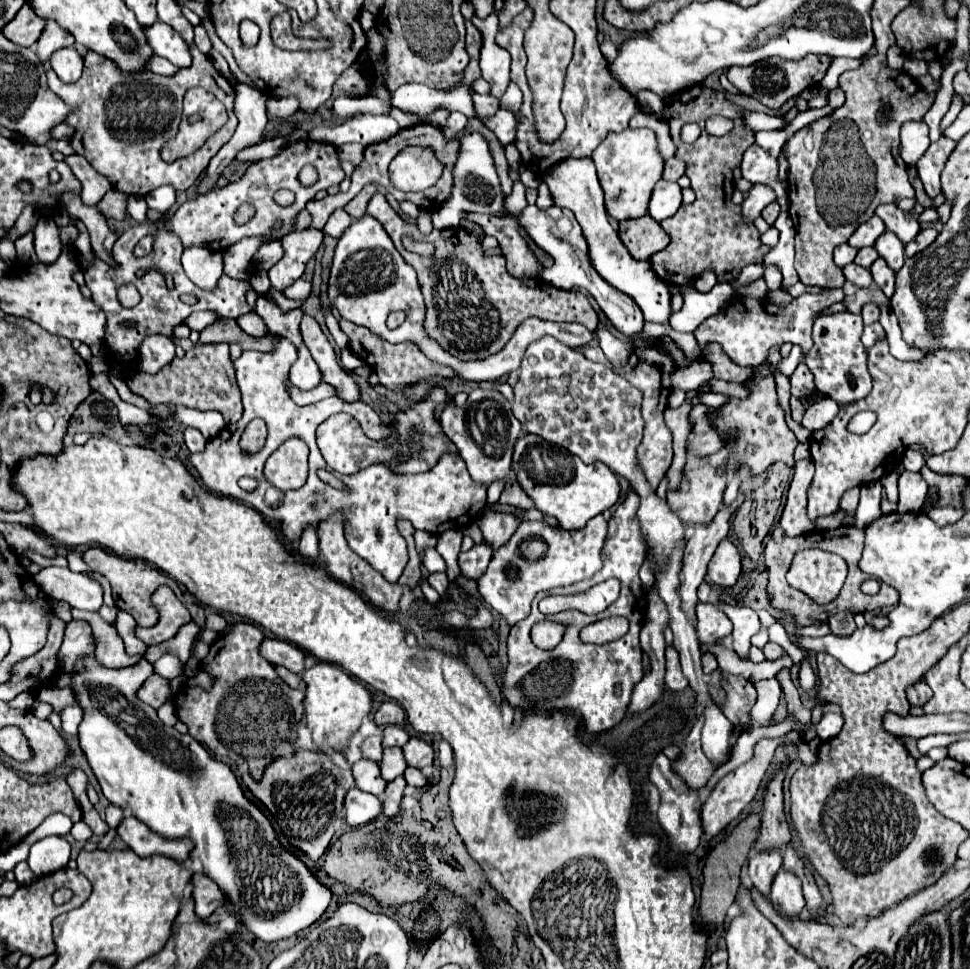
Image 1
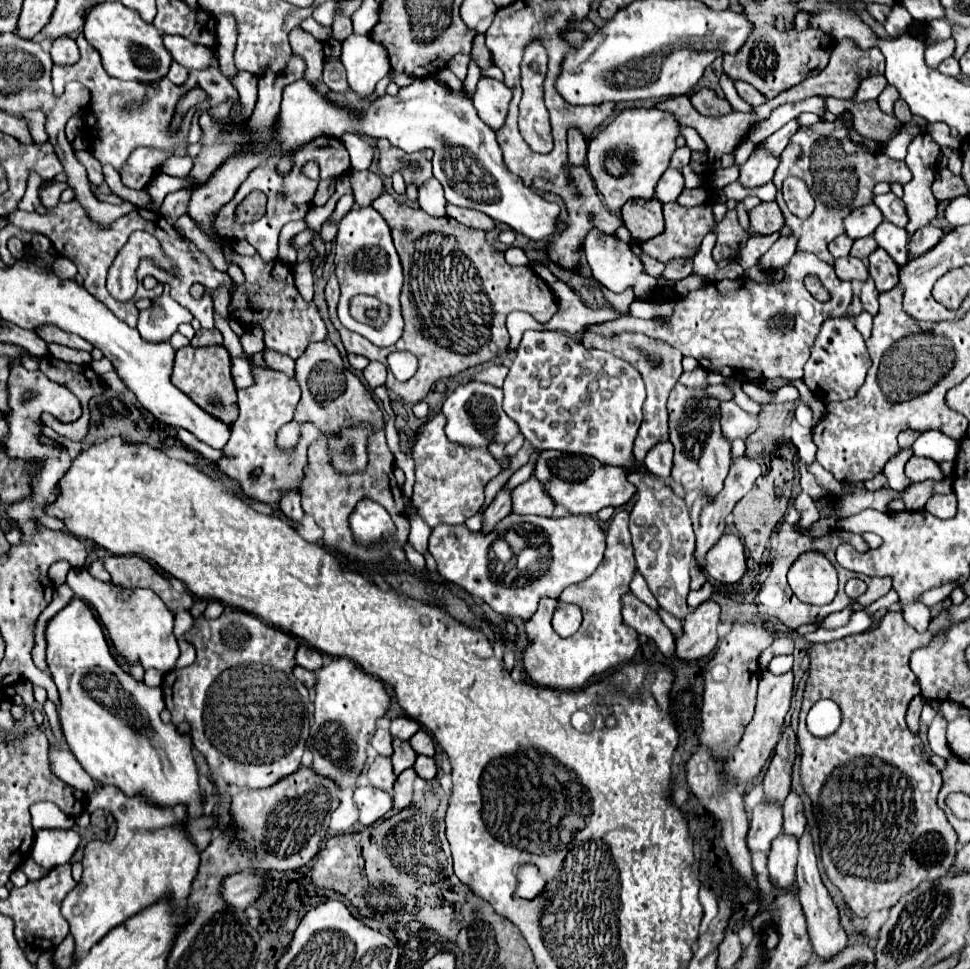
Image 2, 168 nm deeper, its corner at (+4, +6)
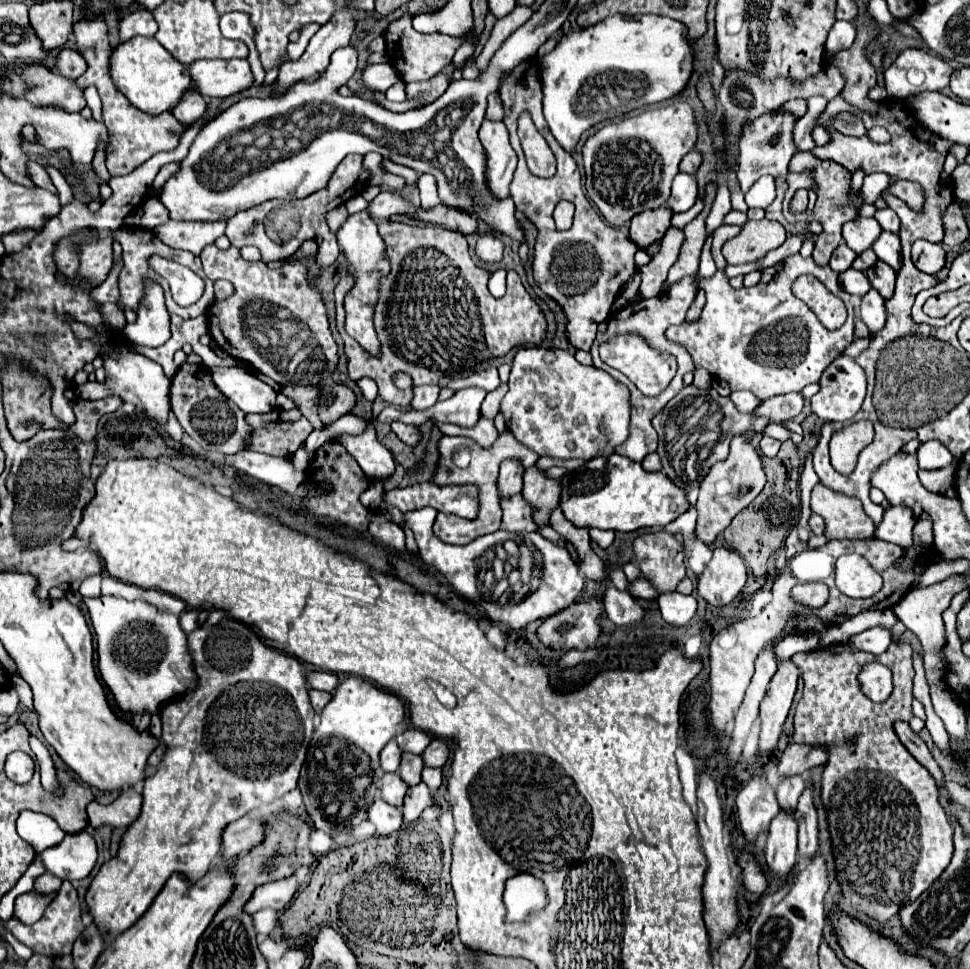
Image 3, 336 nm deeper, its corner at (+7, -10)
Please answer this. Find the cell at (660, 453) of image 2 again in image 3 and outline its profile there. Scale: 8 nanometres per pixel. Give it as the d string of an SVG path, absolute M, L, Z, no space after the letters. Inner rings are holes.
M654 452L646 456L646 460L642 462L642 468L644 468L646 472L660 472L660 470L662 470L662 463L659 455Z

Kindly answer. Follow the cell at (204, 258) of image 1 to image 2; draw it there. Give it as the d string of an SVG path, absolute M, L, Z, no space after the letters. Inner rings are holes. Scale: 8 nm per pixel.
M179 190L179 192L171 192L165 196L163 204L161 204L161 216L165 216L165 220L169 220L171 224L177 222L177 218L181 214L185 214L187 210L187 204L189 204L189 198L191 198L191 192L189 190Z

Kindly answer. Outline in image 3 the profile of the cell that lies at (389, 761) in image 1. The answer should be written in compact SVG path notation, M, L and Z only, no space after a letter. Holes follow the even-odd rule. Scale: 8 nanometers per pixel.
M404 752L404 754L402 754L400 768L398 768L398 774L400 774L400 778L402 778L408 786L414 786L414 784L420 782L420 772L422 772L422 768L424 768L424 764L422 764L422 758L420 758L420 756Z

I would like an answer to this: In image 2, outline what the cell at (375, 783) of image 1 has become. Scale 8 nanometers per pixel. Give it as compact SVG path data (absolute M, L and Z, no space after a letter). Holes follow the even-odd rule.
M377 756L377 758L375 758L371 764L369 764L367 778L369 778L371 786L381 788L381 790L385 790L385 792L391 792L391 790L393 790L395 780L397 780L397 776L395 776L395 772L393 772L391 758Z

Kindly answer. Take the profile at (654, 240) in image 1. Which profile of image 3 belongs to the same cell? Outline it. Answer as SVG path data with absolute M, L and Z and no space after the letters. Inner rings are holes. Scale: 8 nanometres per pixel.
M666 206L650 212L640 212L630 222L630 240L638 248L646 248L652 242L662 240L662 236L670 226L670 218L672 218L672 212Z

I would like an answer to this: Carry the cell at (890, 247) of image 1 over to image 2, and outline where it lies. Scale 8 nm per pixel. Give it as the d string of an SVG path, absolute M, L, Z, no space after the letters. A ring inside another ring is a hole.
M883 220L873 238L877 240L877 244L889 252L889 256L899 264L903 266L909 258L907 258L907 242L909 242L909 236L907 236L907 230L905 228L897 228L895 224Z

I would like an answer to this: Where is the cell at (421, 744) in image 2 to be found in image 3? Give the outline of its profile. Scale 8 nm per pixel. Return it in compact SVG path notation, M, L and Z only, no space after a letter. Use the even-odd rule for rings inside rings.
M434 738L422 752L424 766L442 766L446 758L448 758L448 746L444 744L444 740L438 740L438 738Z

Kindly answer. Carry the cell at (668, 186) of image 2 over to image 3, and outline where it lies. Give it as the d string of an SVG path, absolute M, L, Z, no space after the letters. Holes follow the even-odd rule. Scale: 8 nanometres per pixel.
M678 174L672 182L672 194L668 198L668 208L672 212L686 212L688 208L692 208L696 196L698 196L696 178L686 176L686 174Z

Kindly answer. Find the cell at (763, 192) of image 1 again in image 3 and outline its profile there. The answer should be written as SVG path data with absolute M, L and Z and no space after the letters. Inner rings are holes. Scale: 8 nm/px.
M766 112L758 120L746 124L740 136L740 158L738 158L738 182L742 192L748 192L750 186L764 174L770 176L784 176L788 174L788 162L794 156L796 148L792 144L792 128L794 128L794 116L772 116L772 112Z

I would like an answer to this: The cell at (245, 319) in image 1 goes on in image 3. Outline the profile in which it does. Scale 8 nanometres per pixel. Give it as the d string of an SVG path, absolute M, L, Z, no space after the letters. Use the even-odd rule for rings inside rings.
M244 366L236 368L210 368L214 384L230 398L242 412L270 412L276 408L276 390L262 382L252 370Z

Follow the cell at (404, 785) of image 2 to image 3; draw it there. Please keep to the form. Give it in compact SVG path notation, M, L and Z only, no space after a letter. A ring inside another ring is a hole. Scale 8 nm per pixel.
M416 784L416 786L410 786L408 788L408 794L404 798L404 806L402 806L402 816L404 816L404 822L410 824L412 820L416 820L420 816L420 812L424 808L428 808L432 804L432 794L430 790L426 788L426 784Z

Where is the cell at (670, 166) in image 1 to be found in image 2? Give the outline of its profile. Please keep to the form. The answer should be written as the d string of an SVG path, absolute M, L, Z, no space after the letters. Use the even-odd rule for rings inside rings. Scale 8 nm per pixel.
M683 146L683 148L675 150L675 154L671 158L671 166L673 168L683 168L683 166L689 164L689 160L691 160L691 150L687 146Z

